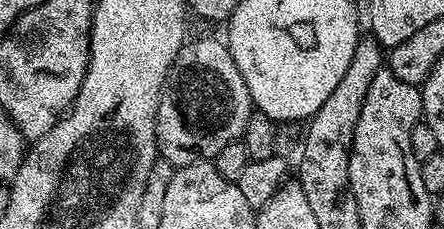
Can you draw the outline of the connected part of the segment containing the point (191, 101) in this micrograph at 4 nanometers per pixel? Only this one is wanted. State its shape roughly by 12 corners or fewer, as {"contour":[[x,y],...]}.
{"contour":[[187,41],[158,99],[158,152],[214,160],[252,113],[230,47]]}

